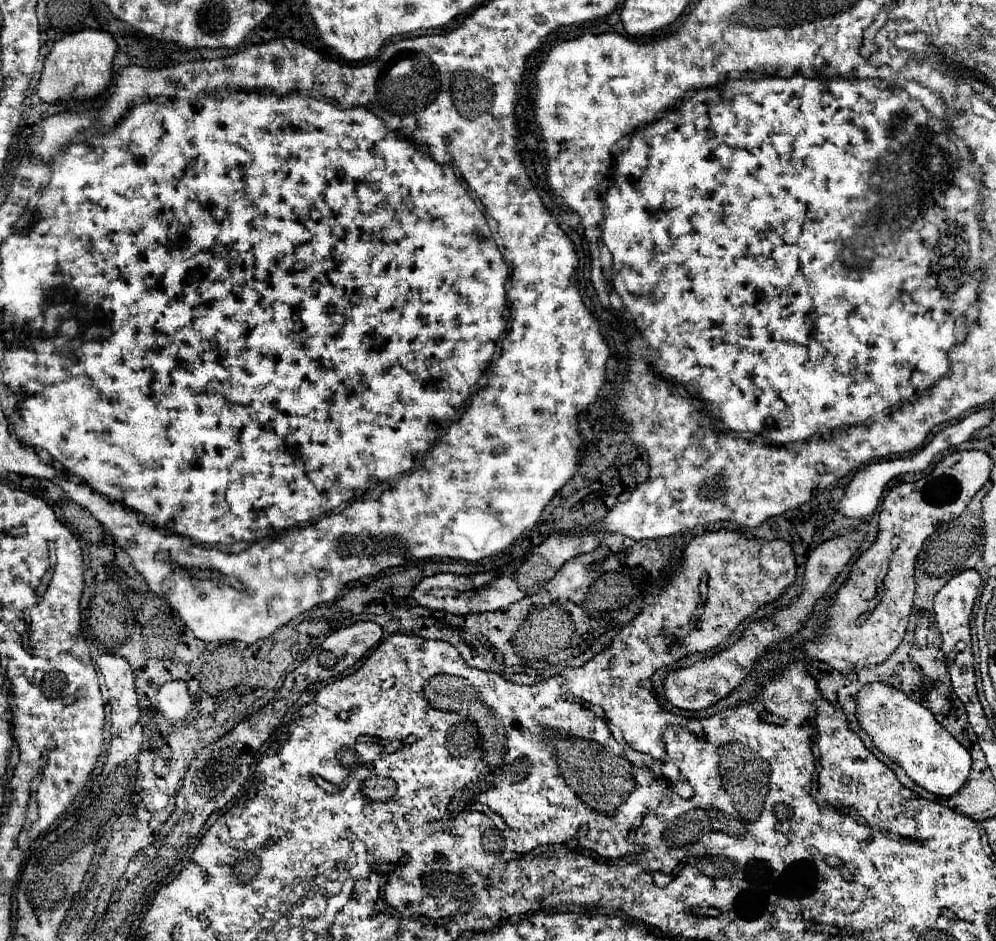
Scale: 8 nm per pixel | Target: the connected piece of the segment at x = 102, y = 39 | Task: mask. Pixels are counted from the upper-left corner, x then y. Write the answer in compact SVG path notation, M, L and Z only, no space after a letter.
M81 30L65 34L55 42L53 50L47 54L37 94L43 102L67 100L67 98L93 98L99 96L111 80L111 64L117 50L117 42L109 32L103 30Z

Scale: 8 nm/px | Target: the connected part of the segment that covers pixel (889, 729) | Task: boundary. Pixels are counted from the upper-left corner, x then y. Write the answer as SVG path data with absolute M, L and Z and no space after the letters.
M871 682L861 688L855 704L857 722L871 736L875 748L899 764L917 786L943 798L961 790L969 776L971 756L925 706L881 682Z

